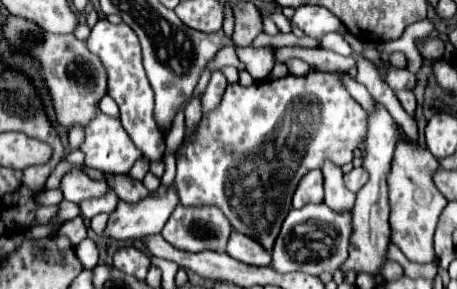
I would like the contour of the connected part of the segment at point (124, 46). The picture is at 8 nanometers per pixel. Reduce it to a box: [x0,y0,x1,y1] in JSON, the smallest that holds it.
[88,20,164,160]

